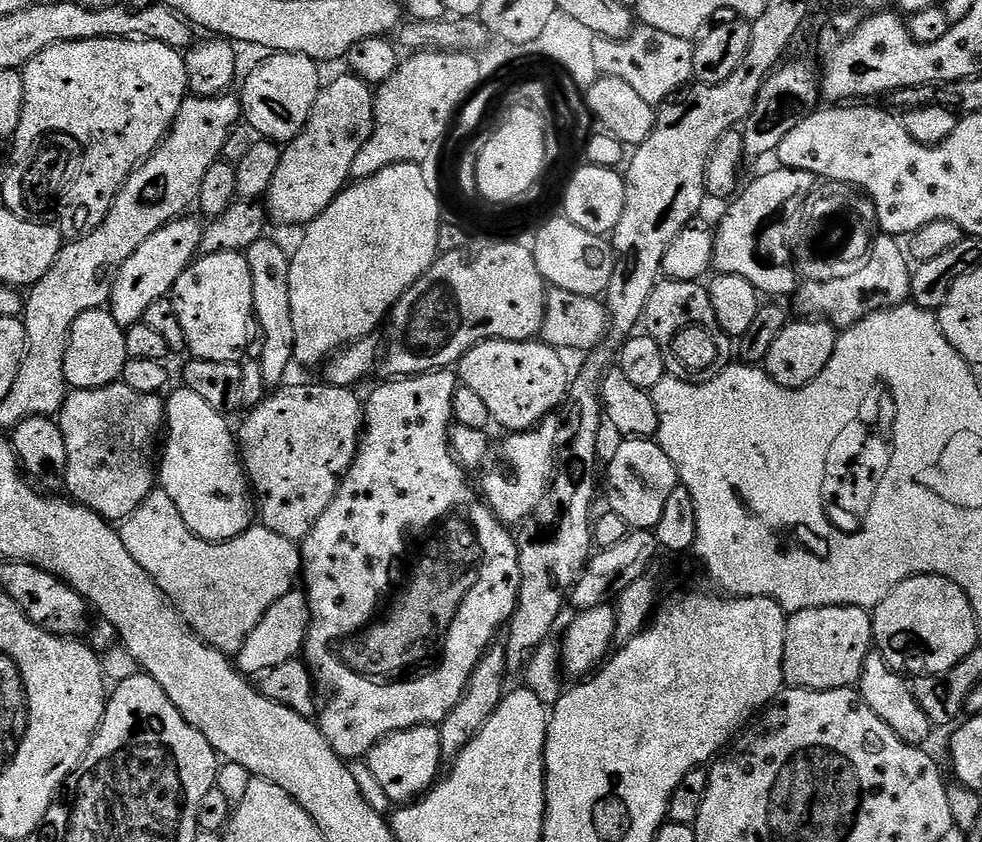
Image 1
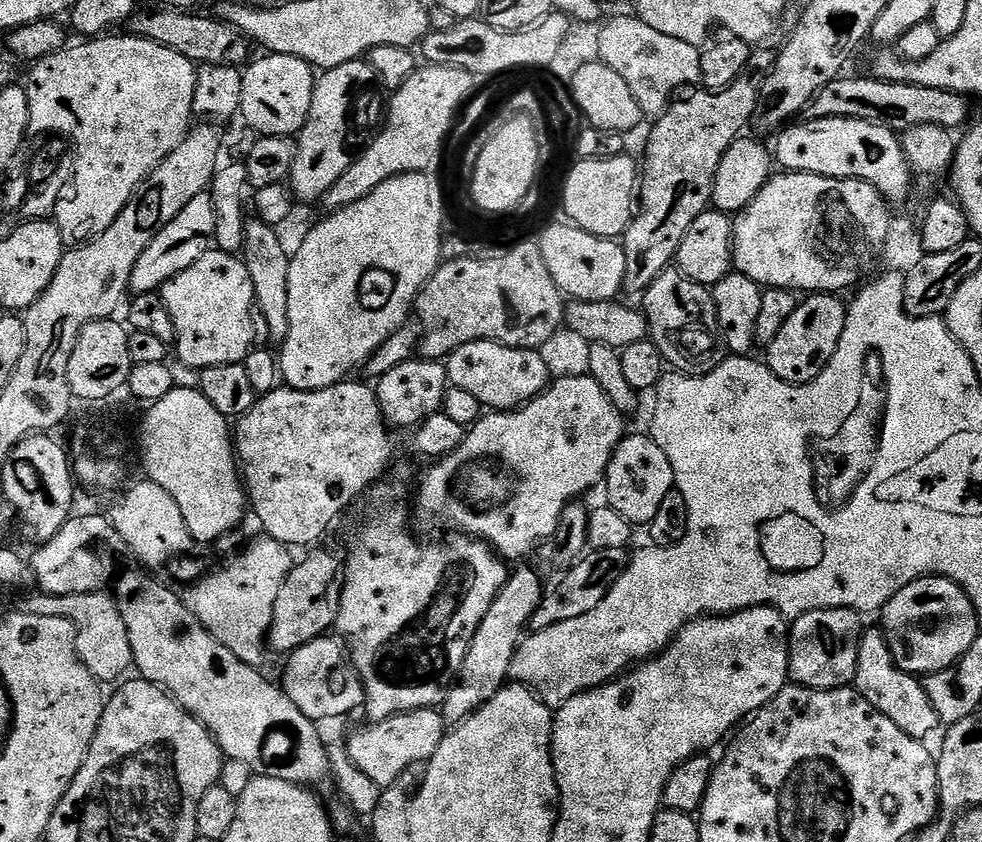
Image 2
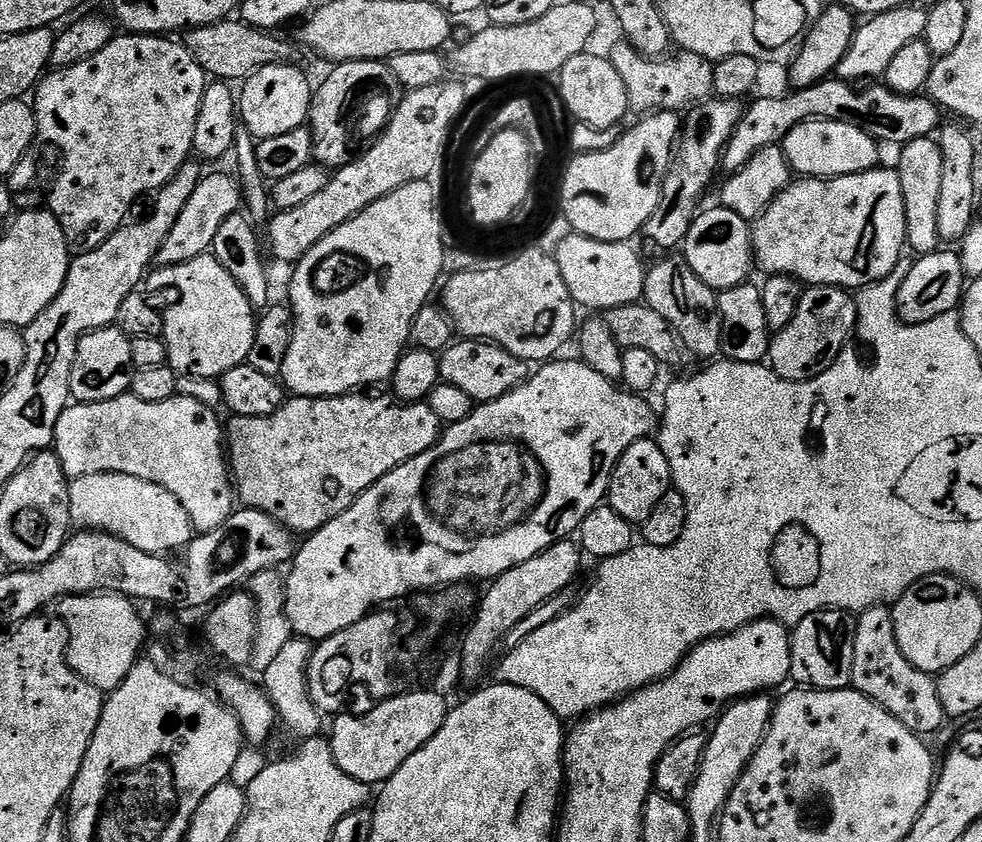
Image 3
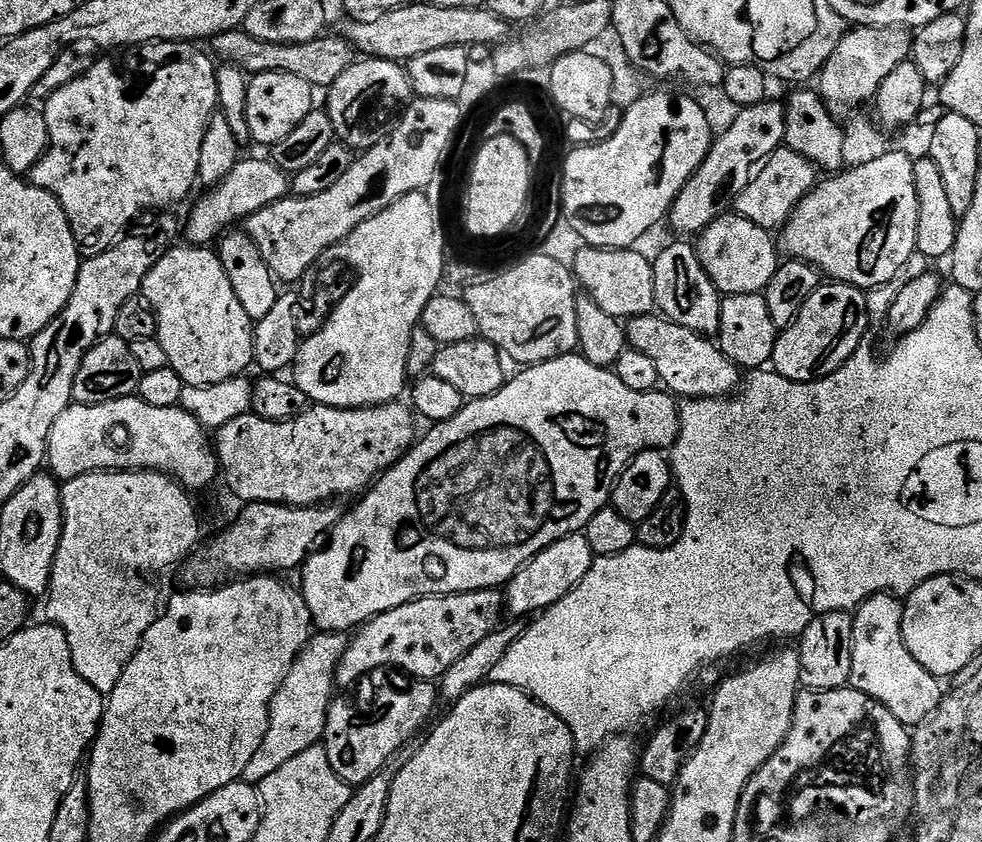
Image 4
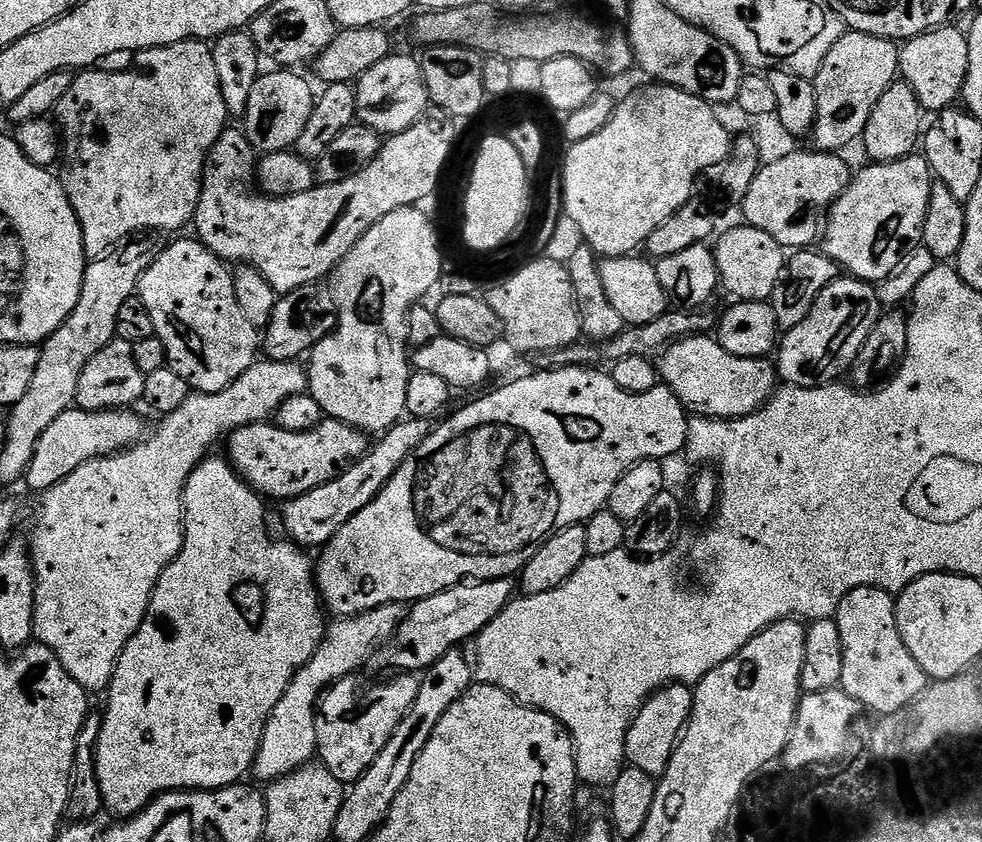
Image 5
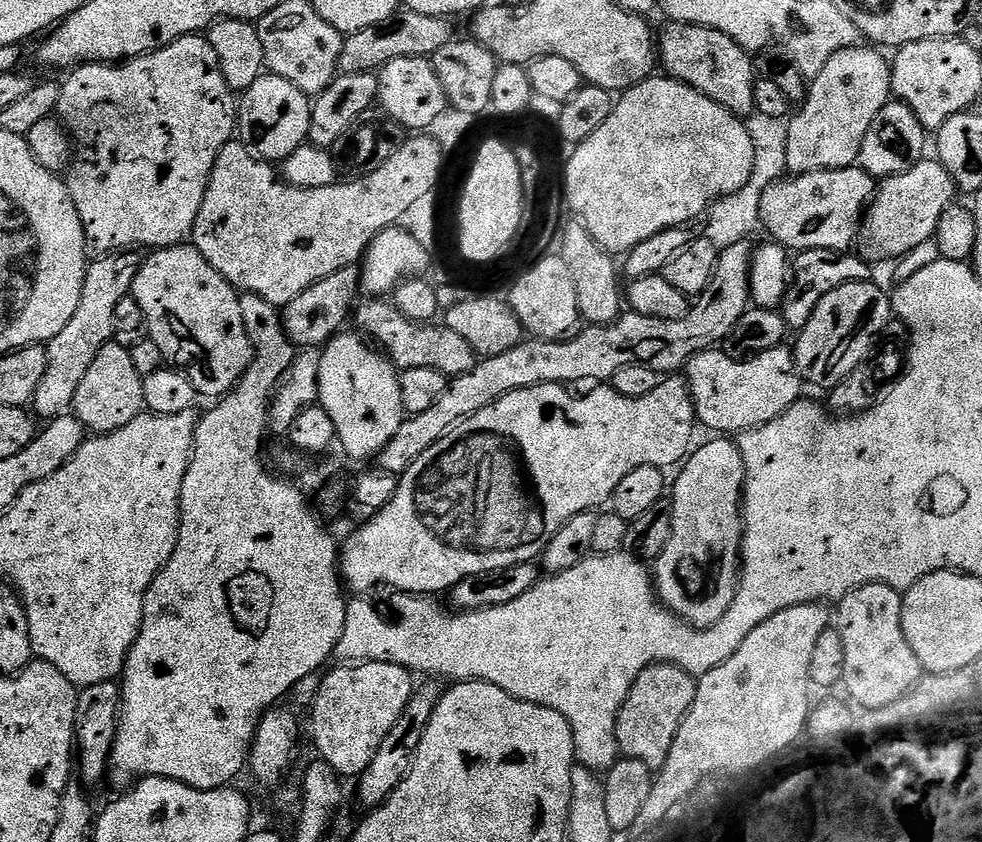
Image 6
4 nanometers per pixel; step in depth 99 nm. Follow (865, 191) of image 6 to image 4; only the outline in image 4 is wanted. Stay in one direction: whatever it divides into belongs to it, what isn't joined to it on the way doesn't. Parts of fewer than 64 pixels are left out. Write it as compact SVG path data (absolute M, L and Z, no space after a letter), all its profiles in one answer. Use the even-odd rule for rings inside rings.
M781 146L769 160L765 160L760 165L746 186L746 190L742 190L742 194L736 196L735 215L754 222L754 226L762 226L769 230L783 229L784 223L792 217L792 212L798 206L798 202L802 202L802 198L806 193L812 191L817 183L818 169L816 165L811 164L806 158L802 158L802 154L798 154L786 146Z

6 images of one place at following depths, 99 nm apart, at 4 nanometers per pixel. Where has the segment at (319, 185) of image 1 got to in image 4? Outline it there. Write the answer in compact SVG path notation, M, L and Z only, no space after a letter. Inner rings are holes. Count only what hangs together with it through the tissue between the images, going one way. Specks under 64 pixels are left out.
M375 58L357 59L350 70L327 89L326 96L326 111L336 131L336 140L353 150L367 150L387 138L414 99L405 65Z

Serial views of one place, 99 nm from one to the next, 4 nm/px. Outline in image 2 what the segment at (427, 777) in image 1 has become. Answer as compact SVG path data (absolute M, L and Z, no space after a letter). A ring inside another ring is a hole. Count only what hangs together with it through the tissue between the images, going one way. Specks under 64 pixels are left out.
M423 708L413 712L403 712L385 720L377 720L360 728L346 741L348 756L382 790L387 790L401 783L407 768L415 764L427 765L428 759L438 750L446 735L443 711L435 708Z

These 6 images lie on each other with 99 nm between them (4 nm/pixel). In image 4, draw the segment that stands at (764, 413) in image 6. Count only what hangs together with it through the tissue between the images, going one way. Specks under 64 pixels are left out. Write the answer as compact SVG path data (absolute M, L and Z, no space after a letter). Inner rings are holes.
M660 314L635 316L627 321L628 348L641 351L654 362L659 383L673 397L690 400L718 400L727 398L742 384L742 372L730 358L722 354L719 343L700 336L686 326L678 326Z

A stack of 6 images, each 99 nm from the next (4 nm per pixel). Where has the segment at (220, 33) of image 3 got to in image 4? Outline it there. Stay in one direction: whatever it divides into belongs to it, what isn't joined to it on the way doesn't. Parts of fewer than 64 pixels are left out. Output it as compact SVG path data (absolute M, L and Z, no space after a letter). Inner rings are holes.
M237 30L213 36L210 48L220 64L234 64L246 74L257 72L294 74L294 78L302 78L302 82L311 84L316 90L331 88L332 84L338 82L338 78L342 78L342 74L346 74L346 70L350 70L350 66L358 59L358 53L351 42L340 34L337 36L325 34L319 36L317 40L301 44L275 44L274 42L258 42L258 38L250 38L248 32Z

